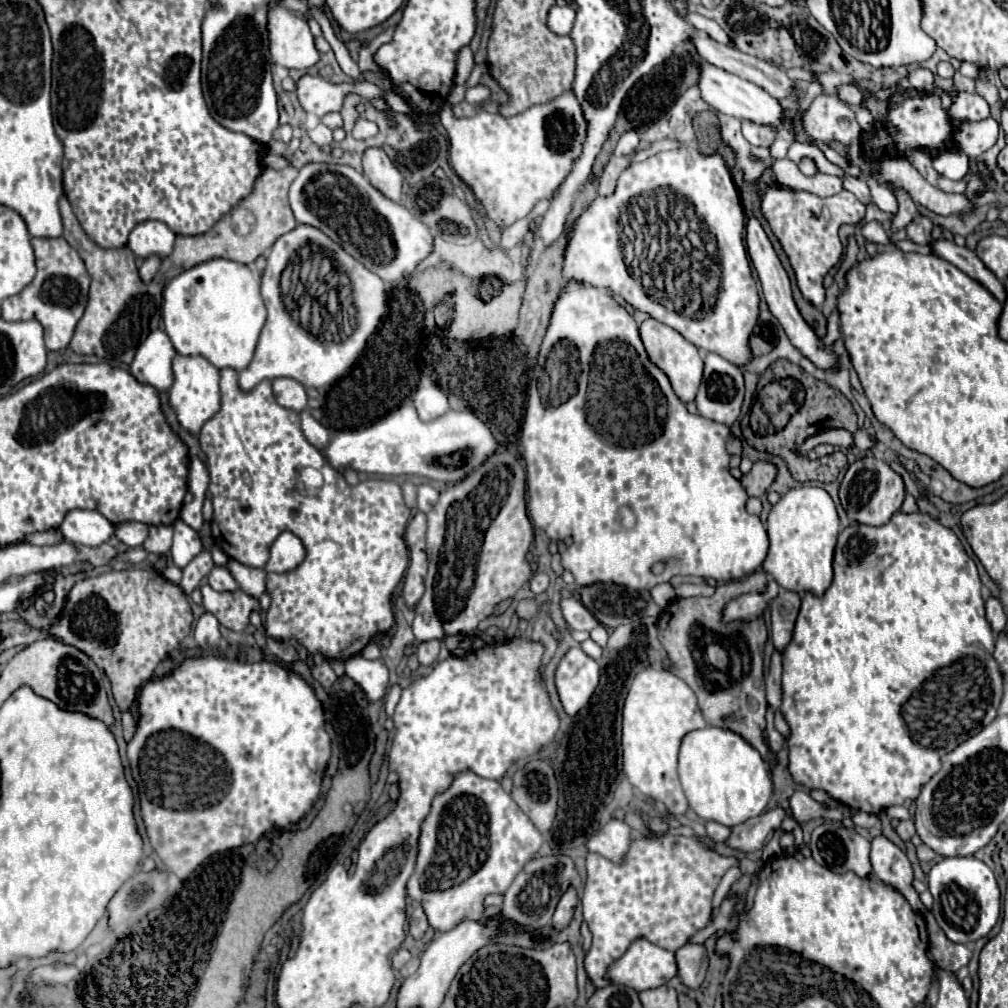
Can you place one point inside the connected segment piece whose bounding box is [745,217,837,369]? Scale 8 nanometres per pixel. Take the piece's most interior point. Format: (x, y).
(774, 280)

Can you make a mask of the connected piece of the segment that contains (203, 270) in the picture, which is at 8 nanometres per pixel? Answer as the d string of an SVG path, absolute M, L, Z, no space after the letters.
M209 259L173 277L163 291L163 325L177 353L201 355L207 361L211 361L217 369L231 367L235 371L243 371L253 359L253 351L267 317L259 293L262 275L263 271L253 271L251 264L235 263L231 259Z

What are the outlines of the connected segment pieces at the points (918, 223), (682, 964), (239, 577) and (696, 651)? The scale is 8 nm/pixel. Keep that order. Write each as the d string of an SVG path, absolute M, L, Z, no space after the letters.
M919 213L905 229L907 229L907 237L909 237L911 241L915 241L917 245L927 245L927 243L931 241L933 223L931 223L929 217L925 217L925 215L921 215L921 213Z
M683 945L675 951L675 961L679 967L679 979L689 989L699 989L707 973L707 951L703 945Z
M229 559L225 567L235 577L241 591L251 595L253 599L259 599L265 593L265 575L267 575L265 569L255 569L255 567L247 567L241 563L233 565L233 559Z
M755 571L743 581L717 585L711 597L675 599L657 619L657 629L659 641L675 665L673 673L695 691L705 721L709 725L739 733L767 759L767 743L763 741L767 707L763 681L763 647L767 641L765 621L757 619L751 623L721 623L721 611L729 599L747 591L763 591L765 585L765 573Z

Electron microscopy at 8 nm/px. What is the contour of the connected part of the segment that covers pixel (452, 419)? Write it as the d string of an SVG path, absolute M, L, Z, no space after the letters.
M414 392L371 427L337 433L323 451L329 463L339 473L355 469L375 475L419 475L435 481L457 483L497 451L497 439L473 411L447 411L443 417L425 423L417 417L413 396Z

